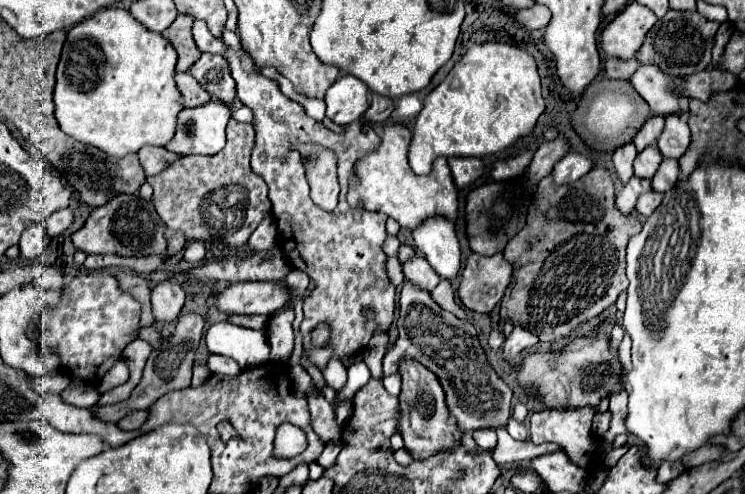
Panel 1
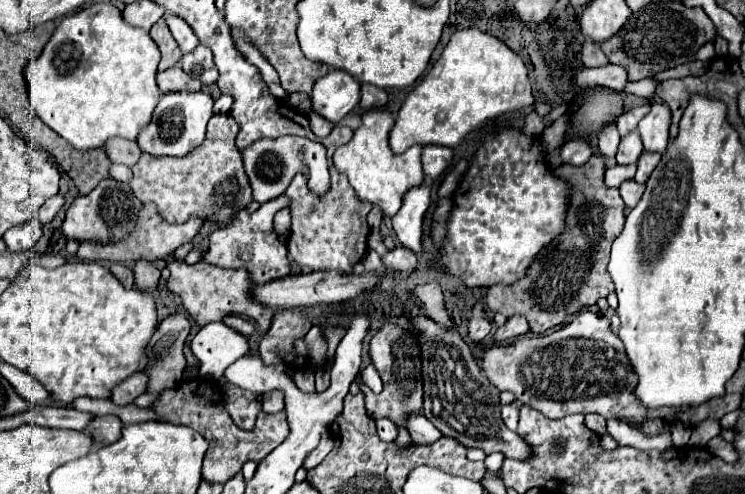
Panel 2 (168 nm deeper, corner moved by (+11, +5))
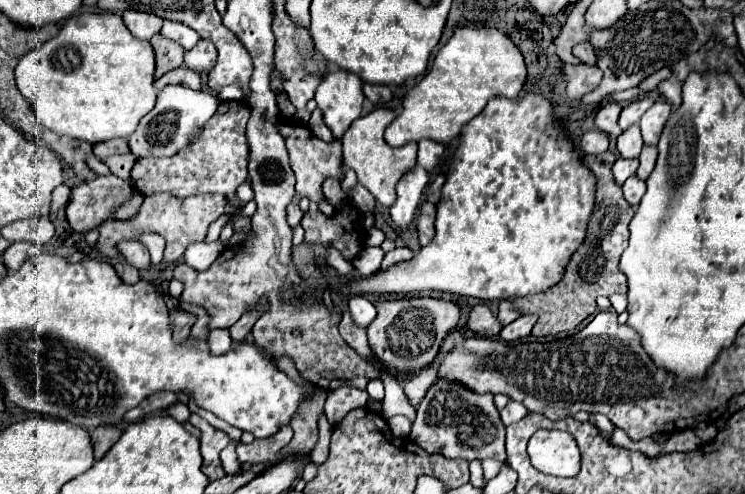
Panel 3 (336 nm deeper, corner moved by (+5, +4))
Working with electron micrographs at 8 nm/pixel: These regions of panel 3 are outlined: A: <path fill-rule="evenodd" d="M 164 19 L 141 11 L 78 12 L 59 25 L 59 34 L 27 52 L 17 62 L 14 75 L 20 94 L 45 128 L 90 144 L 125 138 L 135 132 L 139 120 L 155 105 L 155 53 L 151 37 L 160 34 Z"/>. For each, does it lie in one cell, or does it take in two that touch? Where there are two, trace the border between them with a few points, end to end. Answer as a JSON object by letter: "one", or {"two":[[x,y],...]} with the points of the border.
{"A":{"two":[[122,12],[121,18],[126,28],[136,38],[149,40]]}}

